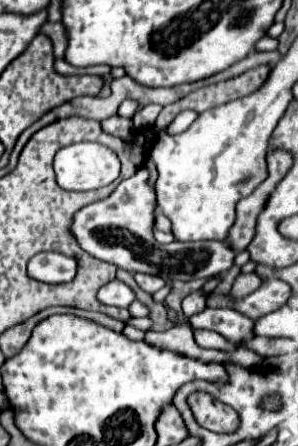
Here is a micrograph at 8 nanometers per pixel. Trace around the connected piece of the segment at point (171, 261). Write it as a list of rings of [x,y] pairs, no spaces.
[[[141,167],[133,177],[121,181],[107,199],[83,207],[77,213],[77,219],[73,219],[73,235],[77,237],[83,251],[101,261],[113,263],[119,269],[159,275],[171,281],[209,279],[227,271],[235,263],[237,251],[229,245],[229,241],[175,241],[169,245],[157,243],[153,237],[155,209],[157,195],[149,185],[149,169]]]

